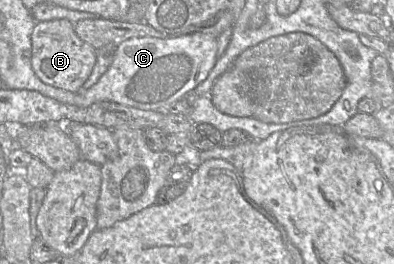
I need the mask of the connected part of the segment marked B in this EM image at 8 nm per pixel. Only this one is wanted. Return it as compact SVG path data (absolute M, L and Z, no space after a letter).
M67 19L36 22L31 34L31 65L35 75L55 88L78 92L93 71L97 50L82 41Z

